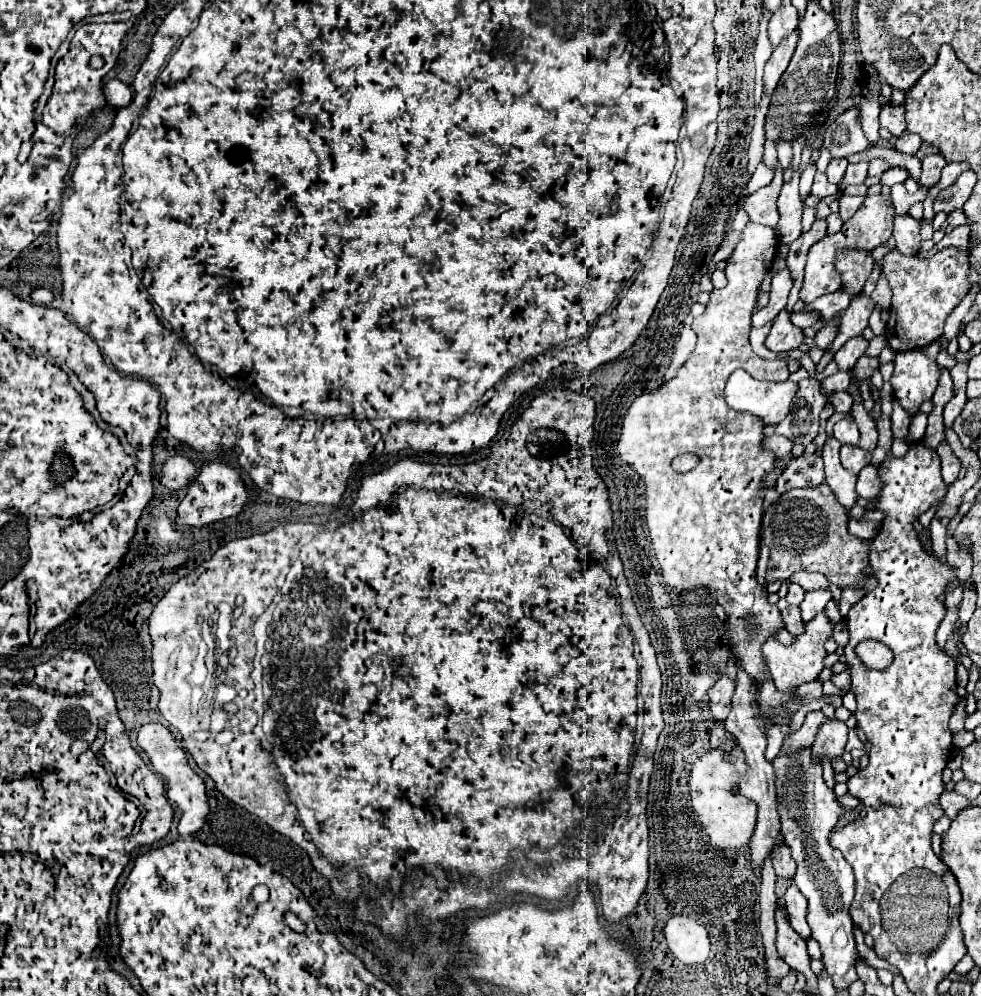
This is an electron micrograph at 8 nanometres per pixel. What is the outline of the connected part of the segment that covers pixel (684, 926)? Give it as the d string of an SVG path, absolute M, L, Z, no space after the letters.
M672 916L664 928L670 952L688 966L704 962L704 952L710 950L710 940L704 926L686 916Z

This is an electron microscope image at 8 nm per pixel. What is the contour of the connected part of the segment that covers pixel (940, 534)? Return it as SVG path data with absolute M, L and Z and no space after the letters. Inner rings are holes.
M934 517L931 520L930 526L930 537L932 541L933 553L938 558L946 559L946 528L942 526L938 517Z

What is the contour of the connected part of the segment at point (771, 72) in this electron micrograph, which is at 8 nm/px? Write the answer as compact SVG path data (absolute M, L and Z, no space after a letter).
M794 30L790 36L786 36L780 46L774 48L770 60L766 62L766 68L764 68L764 94L772 94L780 76L784 74L784 70L788 68L788 62L794 54L794 48L796 48L796 42L798 42L798 30Z

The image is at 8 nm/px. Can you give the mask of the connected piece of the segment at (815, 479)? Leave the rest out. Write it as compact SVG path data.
M798 456L794 458L782 476L776 482L778 494L784 494L790 488L818 486L824 482L824 466L818 456Z

